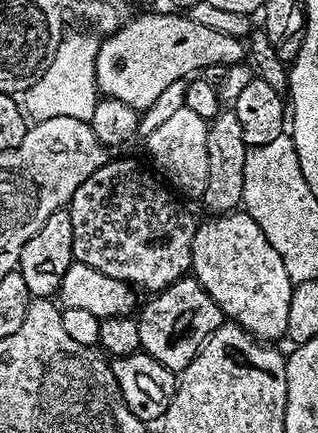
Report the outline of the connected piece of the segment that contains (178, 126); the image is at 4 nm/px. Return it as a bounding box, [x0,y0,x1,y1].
[146,108,208,198]

